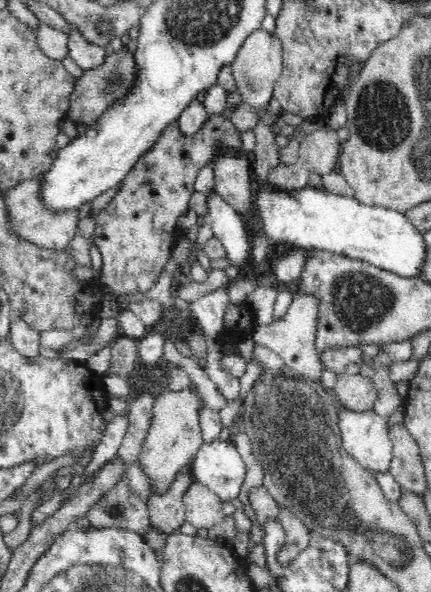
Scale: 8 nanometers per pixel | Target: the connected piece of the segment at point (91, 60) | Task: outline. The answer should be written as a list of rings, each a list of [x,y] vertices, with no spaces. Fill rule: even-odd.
[[[71,24],[69,28],[69,47],[68,55],[84,70],[90,70],[103,64],[105,56],[108,52],[108,46],[95,45],[89,43],[78,30],[78,27]]]

